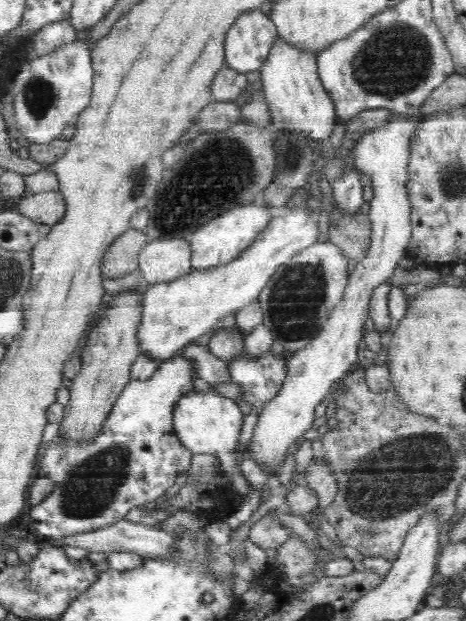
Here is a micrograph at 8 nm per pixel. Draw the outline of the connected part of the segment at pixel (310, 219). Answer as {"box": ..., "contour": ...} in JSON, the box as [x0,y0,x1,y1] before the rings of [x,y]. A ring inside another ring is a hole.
{"box":[136,208,321,360],"contour":[[[291,208],[283,218],[273,218],[267,226],[255,237],[255,240],[241,254],[229,264],[211,268],[207,271],[191,271],[181,279],[172,280],[170,283],[157,283],[150,285],[143,293],[143,310],[139,328],[136,329],[136,340],[139,343],[140,354],[149,359],[160,360],[173,357],[187,344],[198,342],[215,325],[237,313],[237,311],[258,300],[263,288],[276,268],[291,260],[299,251],[317,242],[321,230],[321,220],[315,220],[317,212],[307,208]]]}

